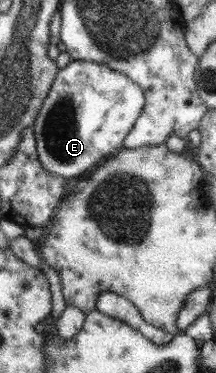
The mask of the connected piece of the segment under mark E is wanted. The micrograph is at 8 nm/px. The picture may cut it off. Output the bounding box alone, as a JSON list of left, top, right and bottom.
[32,59,144,179]

